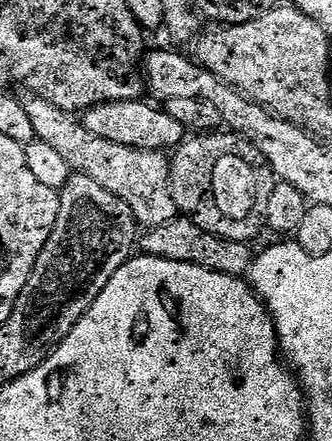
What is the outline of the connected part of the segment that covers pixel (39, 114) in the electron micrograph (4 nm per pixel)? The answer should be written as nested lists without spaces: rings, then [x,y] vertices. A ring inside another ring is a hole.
[[[36,95],[29,99],[24,105],[37,139],[52,146],[77,175],[92,178],[100,182],[108,194],[116,194],[116,198],[123,200],[128,210],[132,210],[135,221],[143,229],[155,228],[179,215],[170,189],[171,157],[165,151],[140,150],[120,146],[120,142],[108,142],[108,138],[96,138],[96,134],[82,125],[81,119],[60,106],[52,106],[52,102]]]

